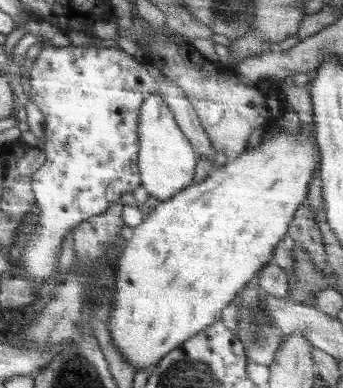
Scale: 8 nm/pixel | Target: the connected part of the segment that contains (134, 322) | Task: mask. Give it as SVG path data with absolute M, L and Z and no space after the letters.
M315 122L301 124L295 136L287 136L285 130L273 128L271 132L267 132L267 136L263 138L263 142L259 146L241 152L237 158L227 160L227 164L223 164L223 166L215 166L213 172L205 180L191 184L189 188L181 190L177 196L173 196L173 198L165 200L165 202L159 202L147 214L147 218L141 220L141 224L131 230L131 238L121 248L123 254L119 256L119 262L115 266L115 270L117 270L117 296L115 296L113 318L111 318L109 326L107 326L107 330L111 332L111 340L119 348L119 354L123 356L123 360L131 364L131 368L141 370L141 368L151 368L151 366L159 364L161 358L165 358L171 350L177 350L185 340L193 338L195 334L199 334L201 330L205 330L213 322L221 320L221 310L227 308L229 302L235 300L235 296L241 290L245 290L245 286L259 274L259 270L263 270L263 266L267 266L273 260L273 254L277 252L277 246L281 246L281 242L287 240L289 226L293 224L293 218L295 218L297 210L301 208L301 204L307 198L307 188L309 188L311 180L313 180L313 174L315 174L317 166L321 166L321 150L319 150L315 128L317 128Z

